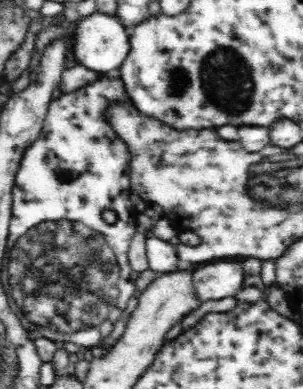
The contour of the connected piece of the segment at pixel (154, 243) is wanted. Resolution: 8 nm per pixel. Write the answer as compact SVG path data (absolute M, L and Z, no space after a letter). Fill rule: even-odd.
M154 236L147 237L145 242L148 268L158 274L172 273L180 270L176 247Z

